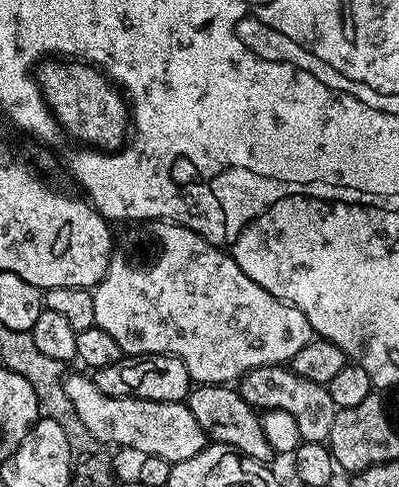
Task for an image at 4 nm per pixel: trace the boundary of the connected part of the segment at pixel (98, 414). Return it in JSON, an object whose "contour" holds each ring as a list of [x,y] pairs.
{"contour":[[[67,373],[64,379],[64,393],[72,400],[76,416],[84,420],[84,428],[104,444],[115,442],[118,446],[127,446],[135,450],[138,456],[151,454],[168,460],[171,464],[180,460],[189,460],[196,456],[208,444],[204,428],[192,416],[186,402],[157,402],[139,398],[113,398],[104,396],[96,388],[93,377],[82,374]]]}

